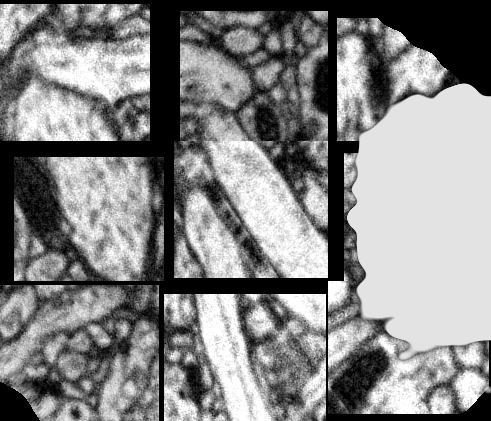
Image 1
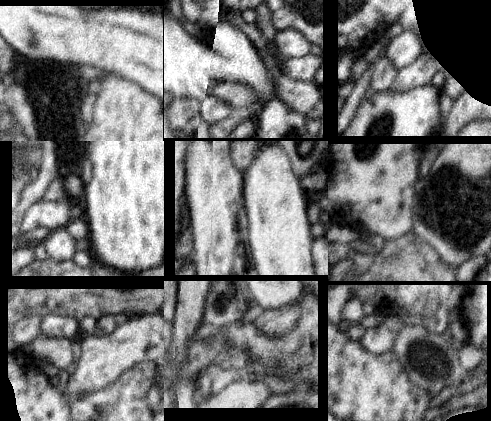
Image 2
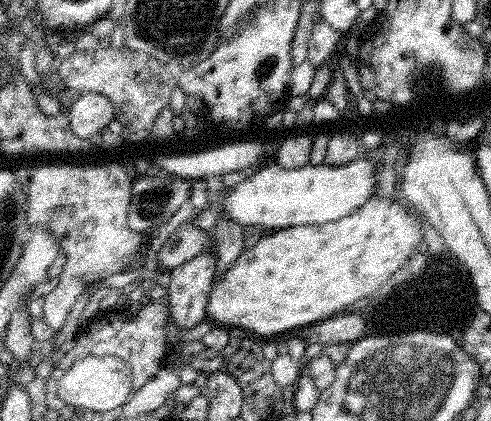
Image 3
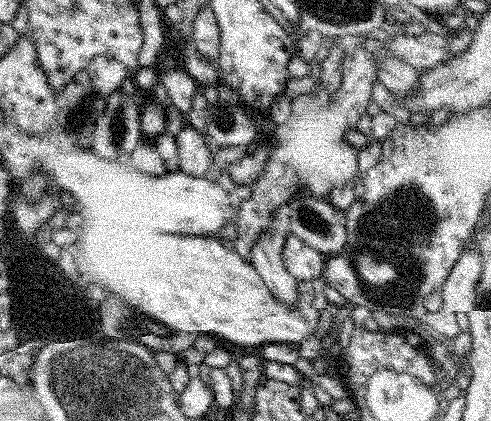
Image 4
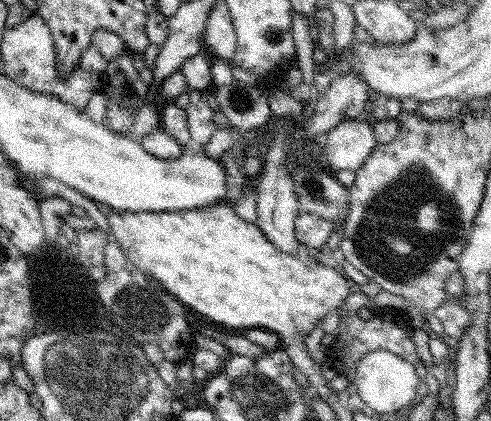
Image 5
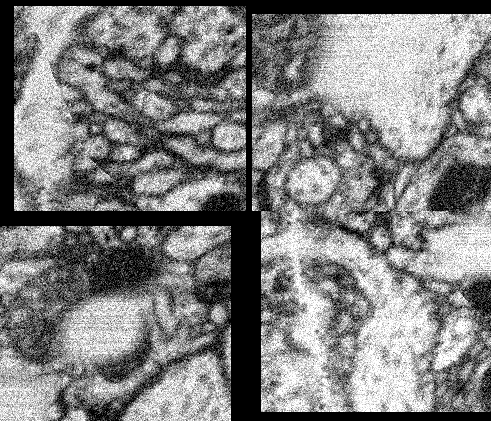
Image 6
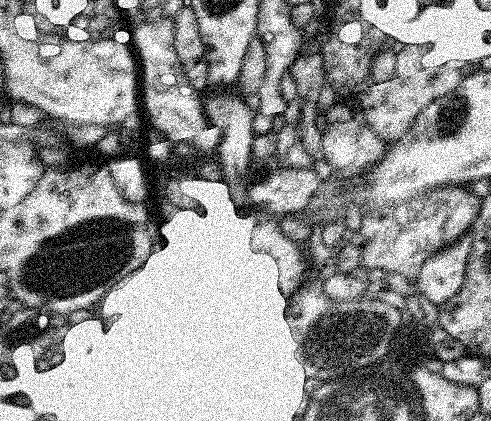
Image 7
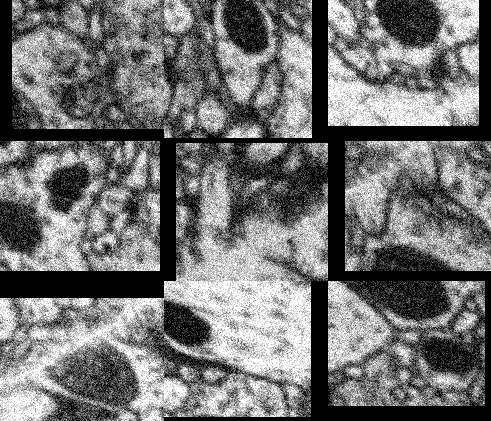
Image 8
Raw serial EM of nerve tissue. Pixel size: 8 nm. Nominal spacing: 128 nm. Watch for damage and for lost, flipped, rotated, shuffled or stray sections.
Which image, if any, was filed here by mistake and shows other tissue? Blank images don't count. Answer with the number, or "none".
none

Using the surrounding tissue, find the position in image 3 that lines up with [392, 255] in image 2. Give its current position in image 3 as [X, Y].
[157, 95]

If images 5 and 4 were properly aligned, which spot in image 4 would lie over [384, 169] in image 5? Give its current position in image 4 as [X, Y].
[373, 192]

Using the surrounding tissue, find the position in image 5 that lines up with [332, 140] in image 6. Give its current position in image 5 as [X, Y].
[349, 364]

